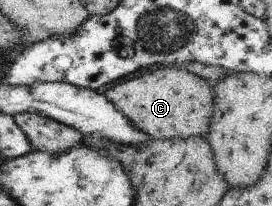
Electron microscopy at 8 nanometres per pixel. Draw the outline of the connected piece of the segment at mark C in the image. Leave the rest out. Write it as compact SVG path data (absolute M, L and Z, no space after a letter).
M172 67L147 72L132 80L119 81L104 95L137 129L153 139L178 141L189 137L208 136L214 113L214 83L187 71Z

